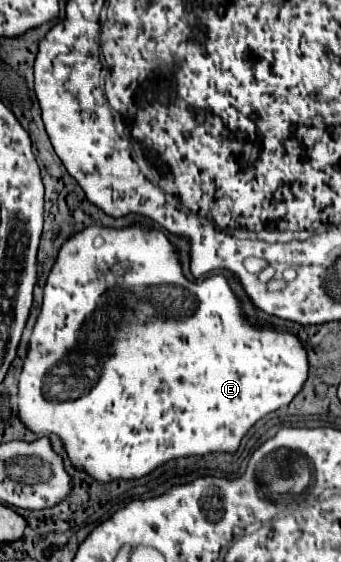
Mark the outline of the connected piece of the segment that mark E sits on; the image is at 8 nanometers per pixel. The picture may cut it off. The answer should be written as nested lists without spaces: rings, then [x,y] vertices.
[[[141,225],[125,229],[107,229],[107,227],[87,227],[81,233],[65,241],[59,251],[59,257],[47,277],[43,307],[37,317],[29,351],[23,363],[19,377],[19,417],[21,421],[39,435],[55,433],[61,437],[71,463],[91,475],[95,481],[113,481],[113,479],[139,479],[151,473],[157,465],[187,455],[207,455],[211,451],[229,451],[233,453],[239,447],[243,435],[267,413],[287,407],[291,399],[301,391],[307,379],[307,353],[301,347],[301,341],[291,333],[279,333],[275,329],[255,329],[241,315],[241,303],[233,295],[227,279],[223,275],[211,275],[207,279],[189,281],[181,273],[179,257],[175,247],[167,237],[157,229],[143,229]]]

